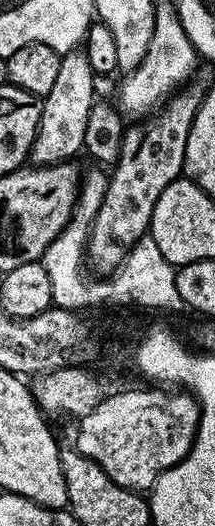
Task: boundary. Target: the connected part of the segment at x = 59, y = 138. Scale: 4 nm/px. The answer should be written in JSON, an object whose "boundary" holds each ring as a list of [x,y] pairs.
{"boundary":[[[64,52],[59,58],[61,63],[57,71],[57,79],[53,88],[42,98],[41,119],[39,129],[35,133],[35,141],[31,144],[30,160],[35,165],[55,165],[59,161],[74,158],[75,152],[82,150],[85,139],[85,125],[89,120],[89,111],[97,102],[95,81],[97,75],[89,67],[86,52]]]}

